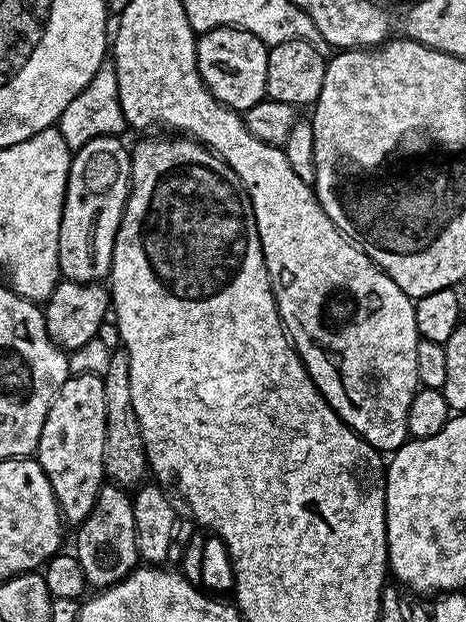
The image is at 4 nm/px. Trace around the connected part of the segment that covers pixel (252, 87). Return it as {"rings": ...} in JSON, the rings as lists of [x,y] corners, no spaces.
{"rings":[[[219,27],[197,37],[197,70],[213,98],[226,109],[244,111],[266,100],[270,46],[242,29]]]}

